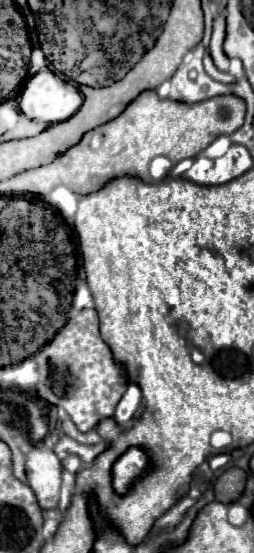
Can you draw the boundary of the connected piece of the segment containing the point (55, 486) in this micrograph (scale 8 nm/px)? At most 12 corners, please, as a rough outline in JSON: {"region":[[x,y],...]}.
{"region":[[48,447],[26,459],[28,487],[42,509],[56,509],[60,459]]}

